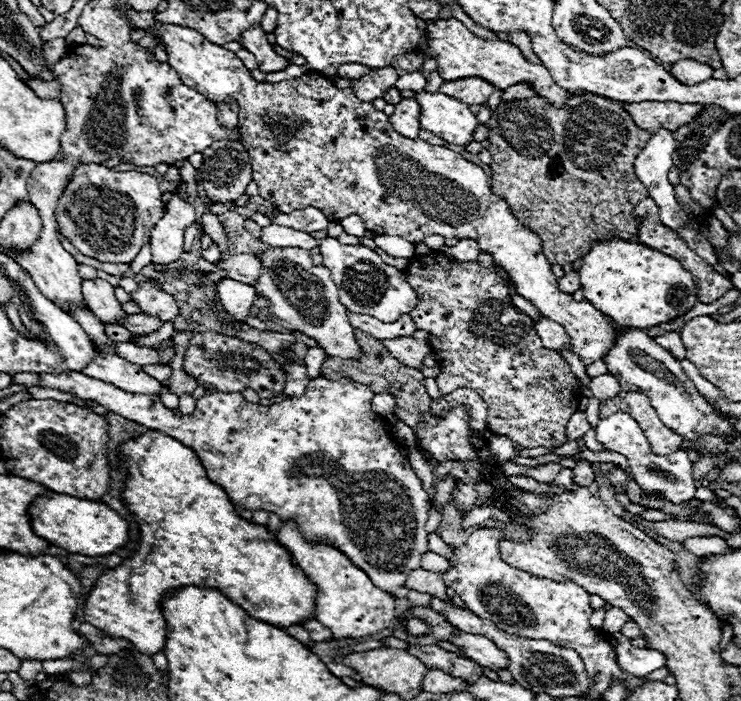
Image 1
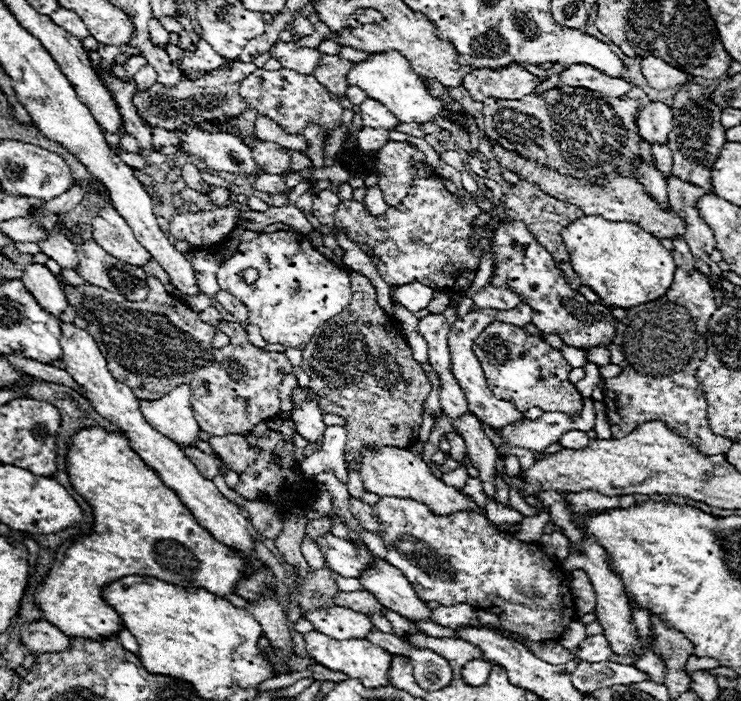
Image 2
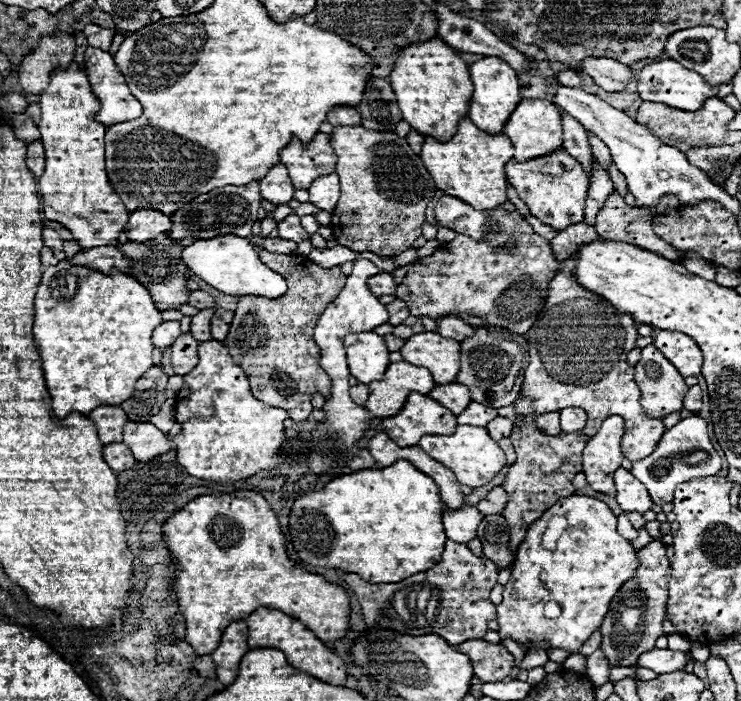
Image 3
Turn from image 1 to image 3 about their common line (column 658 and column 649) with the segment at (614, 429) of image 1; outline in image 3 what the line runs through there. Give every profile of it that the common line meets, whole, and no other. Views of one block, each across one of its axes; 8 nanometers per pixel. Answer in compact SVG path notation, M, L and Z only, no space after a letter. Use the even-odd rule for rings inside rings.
M688 416L680 420L676 426L672 426L668 432L664 432L656 450L648 458L632 462L630 472L648 488L652 502L662 506L666 502L672 502L672 494L678 484L688 482L692 478L716 476L720 470L722 470L722 460L708 438L706 422L700 416Z

